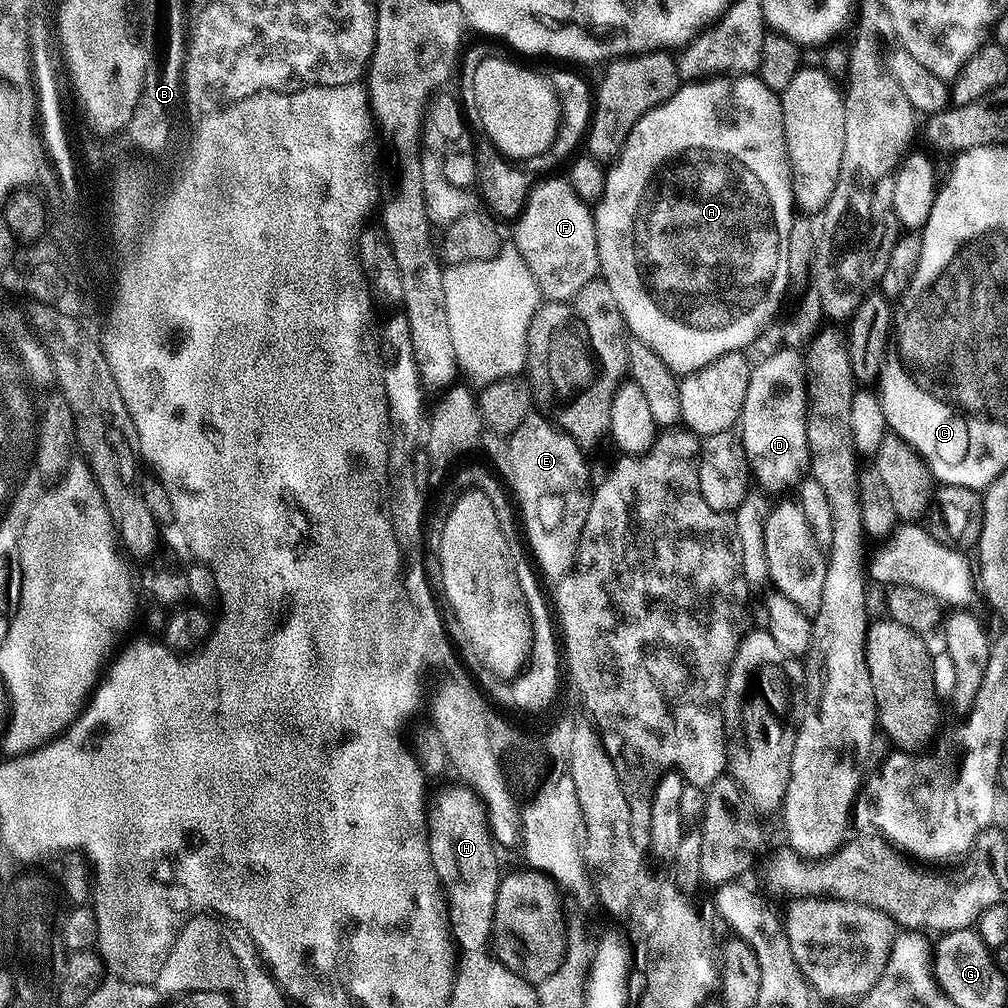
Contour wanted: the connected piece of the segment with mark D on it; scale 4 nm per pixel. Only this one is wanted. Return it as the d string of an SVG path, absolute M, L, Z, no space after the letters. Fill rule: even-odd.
M784 346L781 352L757 363L750 374L750 390L740 415L738 435L746 450L748 467L765 493L795 489L805 479L810 464L808 454L808 382L806 360L795 347Z

